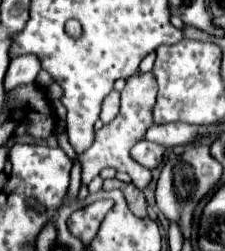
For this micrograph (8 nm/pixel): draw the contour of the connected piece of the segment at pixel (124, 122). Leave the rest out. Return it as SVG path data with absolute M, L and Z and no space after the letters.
M134 73L132 77L126 79L126 87L122 89L122 105L120 105L120 113L118 117L104 125L102 129L96 131L96 139L94 139L94 145L82 153L78 157L80 165L82 165L82 185L88 185L104 167L114 167L118 171L124 171L132 177L132 183L138 187L138 189L144 189L148 183L150 183L150 171L142 165L138 165L132 157L130 157L130 149L134 147L136 141L142 141L144 139L144 133L146 129L152 125L152 107L154 107L154 101L156 101L156 81L154 81L154 75L152 73Z

